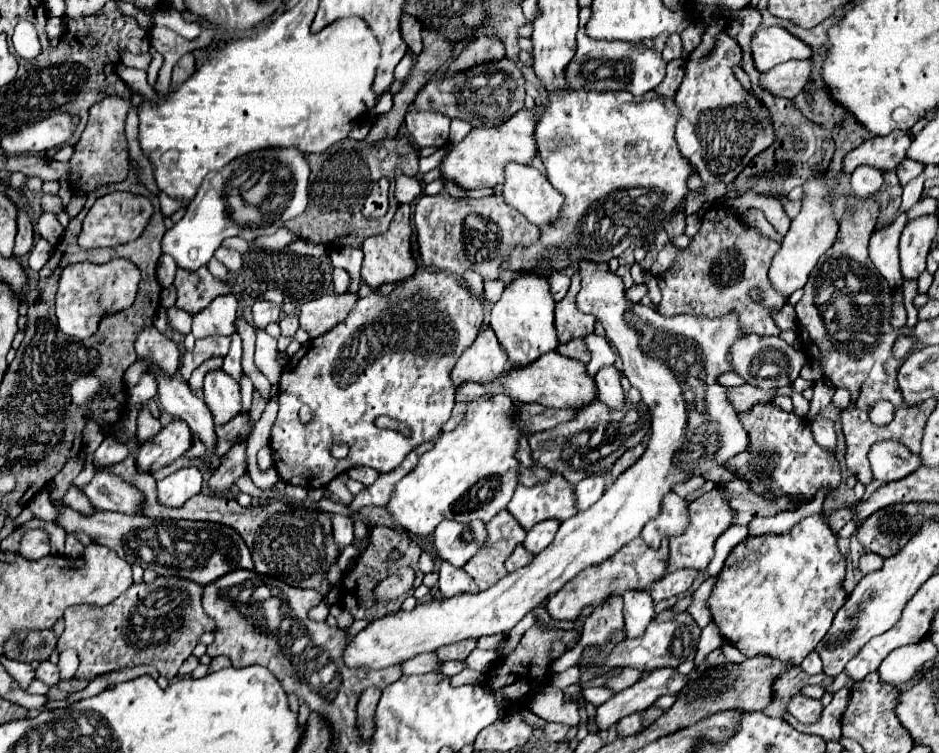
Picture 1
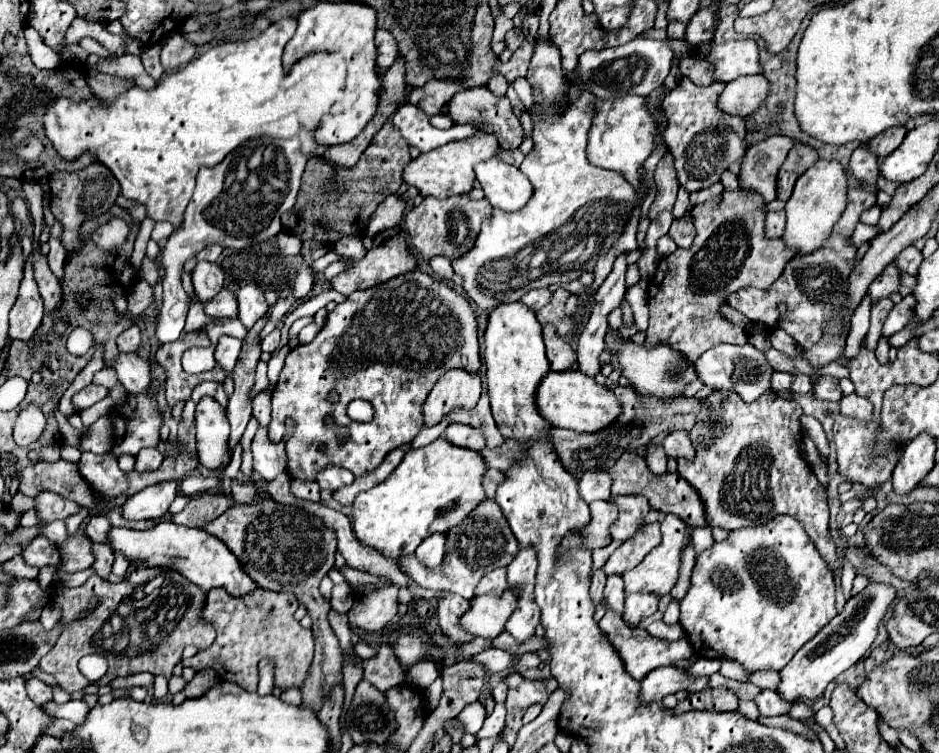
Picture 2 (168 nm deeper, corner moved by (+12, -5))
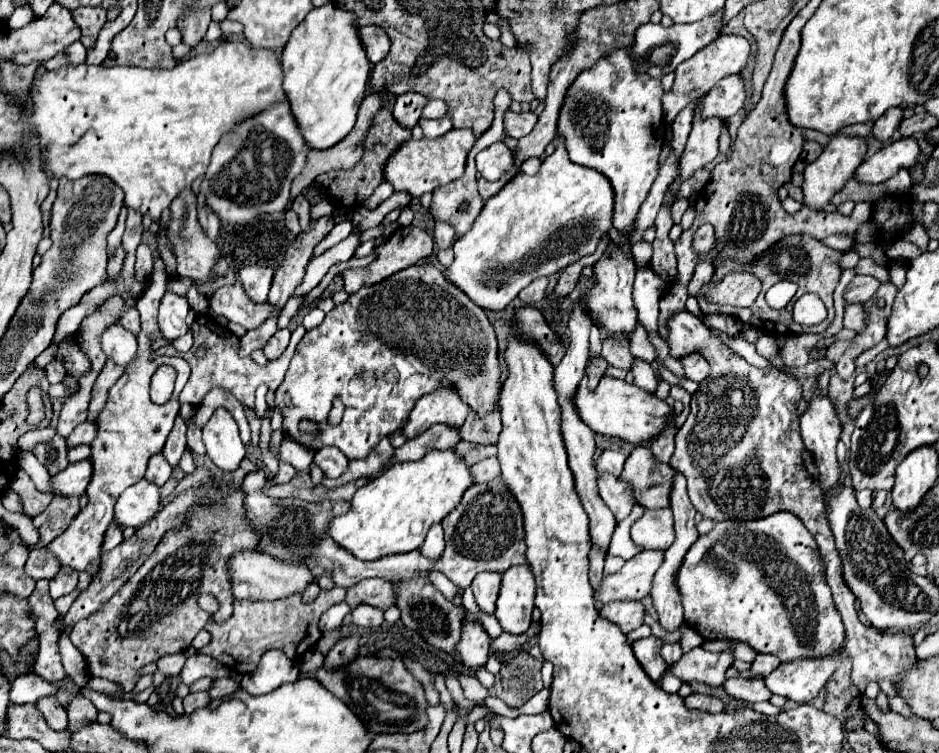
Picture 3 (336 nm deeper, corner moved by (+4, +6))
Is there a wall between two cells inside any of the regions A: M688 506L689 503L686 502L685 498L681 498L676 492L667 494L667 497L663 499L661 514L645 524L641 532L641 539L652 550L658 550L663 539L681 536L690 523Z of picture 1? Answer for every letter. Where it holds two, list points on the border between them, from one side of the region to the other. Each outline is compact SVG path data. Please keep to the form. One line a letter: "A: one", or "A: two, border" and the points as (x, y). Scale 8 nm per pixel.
A: one

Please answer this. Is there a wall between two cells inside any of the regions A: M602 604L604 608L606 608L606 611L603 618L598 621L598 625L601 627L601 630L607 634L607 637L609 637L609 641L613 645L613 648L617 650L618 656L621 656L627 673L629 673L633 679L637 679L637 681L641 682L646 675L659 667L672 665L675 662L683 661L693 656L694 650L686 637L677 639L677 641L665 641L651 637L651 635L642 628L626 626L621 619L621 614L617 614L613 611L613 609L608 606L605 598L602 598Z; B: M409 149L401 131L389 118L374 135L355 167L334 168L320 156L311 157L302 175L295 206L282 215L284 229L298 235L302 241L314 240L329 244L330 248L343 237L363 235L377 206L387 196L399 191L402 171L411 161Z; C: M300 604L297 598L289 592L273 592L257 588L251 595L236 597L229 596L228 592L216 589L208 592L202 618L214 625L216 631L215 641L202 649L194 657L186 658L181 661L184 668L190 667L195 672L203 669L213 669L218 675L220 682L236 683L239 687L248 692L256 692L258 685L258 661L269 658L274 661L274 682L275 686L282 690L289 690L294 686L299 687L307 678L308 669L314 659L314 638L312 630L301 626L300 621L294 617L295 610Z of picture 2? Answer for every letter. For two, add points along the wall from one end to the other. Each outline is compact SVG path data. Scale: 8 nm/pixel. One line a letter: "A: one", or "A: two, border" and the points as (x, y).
A: one
B: one
C: one

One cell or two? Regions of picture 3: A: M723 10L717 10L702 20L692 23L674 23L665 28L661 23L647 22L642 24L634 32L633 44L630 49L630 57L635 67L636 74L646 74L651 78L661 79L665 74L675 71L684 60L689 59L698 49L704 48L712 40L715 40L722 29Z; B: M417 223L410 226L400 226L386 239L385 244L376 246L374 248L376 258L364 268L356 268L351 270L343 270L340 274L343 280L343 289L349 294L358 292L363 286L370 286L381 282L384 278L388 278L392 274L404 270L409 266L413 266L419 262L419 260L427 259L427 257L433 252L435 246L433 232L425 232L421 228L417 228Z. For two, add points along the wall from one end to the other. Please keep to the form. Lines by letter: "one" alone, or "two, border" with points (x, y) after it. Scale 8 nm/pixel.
A: one
B: one

